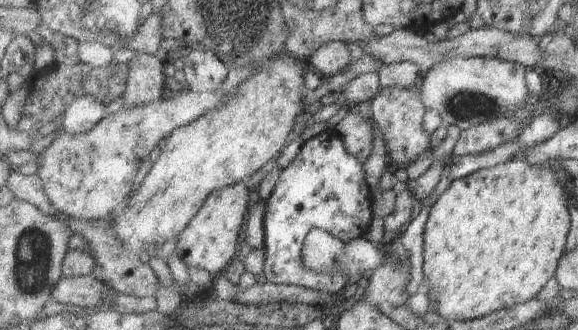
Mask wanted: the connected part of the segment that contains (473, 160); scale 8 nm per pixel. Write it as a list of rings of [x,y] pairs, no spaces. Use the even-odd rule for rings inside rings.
[[[508,142],[506,145],[502,145],[496,150],[489,151],[488,153],[482,153],[477,155],[454,155],[452,162],[450,162],[452,180],[461,179],[468,175],[474,174],[480,169],[487,169],[500,163],[505,163],[514,158],[514,154],[518,152],[518,142]]]

